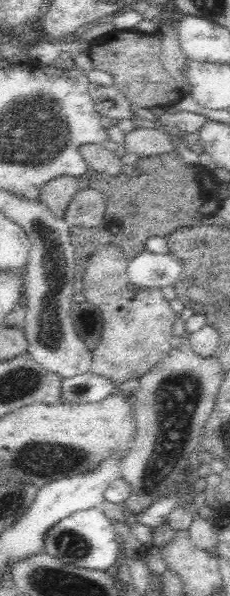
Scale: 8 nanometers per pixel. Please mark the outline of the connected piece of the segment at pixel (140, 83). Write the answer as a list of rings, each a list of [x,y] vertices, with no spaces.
[[[114,30],[93,41],[89,46],[88,56],[93,61],[95,69],[111,75],[113,88],[122,92],[131,103],[144,109],[151,106],[173,105],[183,95],[175,79],[161,62],[160,32],[149,35],[131,30]]]

